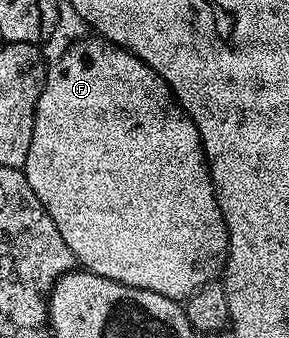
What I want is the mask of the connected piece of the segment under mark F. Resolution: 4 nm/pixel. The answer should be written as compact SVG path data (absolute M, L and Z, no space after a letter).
M86 36L82 38L81 41L73 43L67 52L63 52L63 56L58 62L52 63L52 65L46 69L45 87L41 90L39 104L35 108L35 124L31 132L31 148L27 152L27 160L25 161L23 169L27 176L27 184L31 184L31 192L35 192L35 196L39 196L39 204L43 204L43 208L51 216L51 220L55 220L55 228L59 228L59 236L63 236L63 241L66 242L67 248L71 248L74 259L76 259L84 269L90 270L92 274L98 274L107 280L115 280L119 284L127 284L131 288L143 288L151 292L159 292L159 296L167 296L174 300L189 298L191 292L195 292L195 288L203 288L203 284L216 282L222 277L225 262L229 259L229 233L225 227L223 212L219 208L217 197L213 191L213 181L209 175L209 163L205 160L205 149L201 143L199 128L195 128L195 124L186 116L184 108L181 107L176 98L173 97L173 89L170 88L146 62L139 60L134 54L127 52L123 47L117 46L114 42L108 42L106 38L100 36Z

